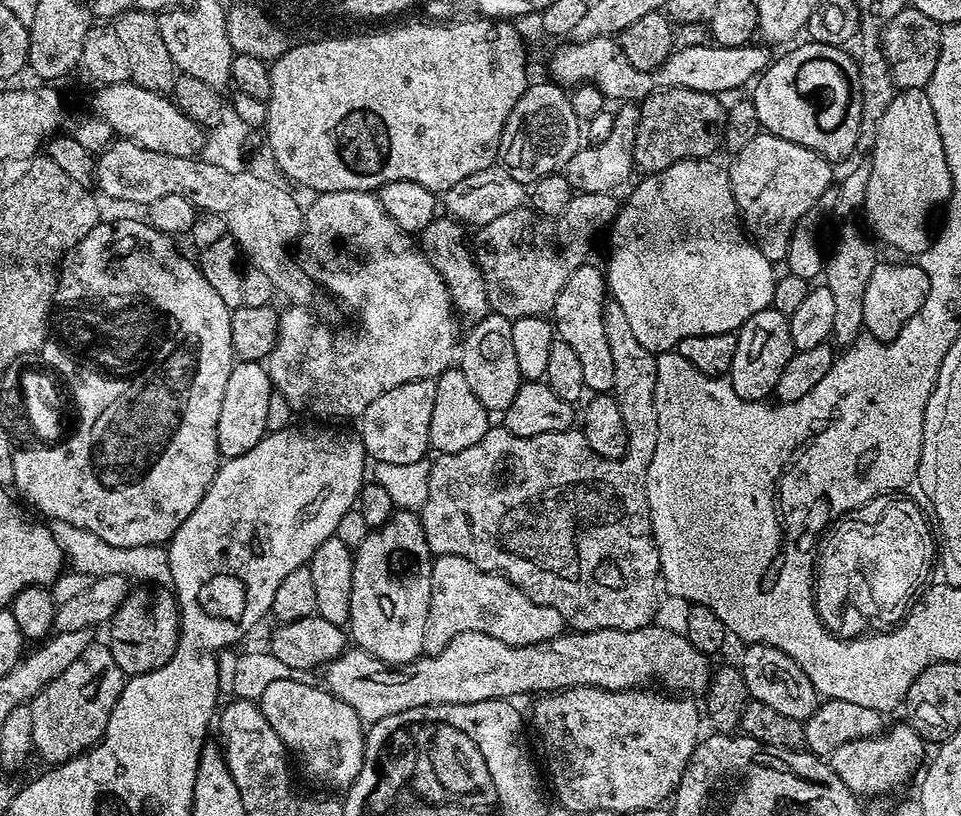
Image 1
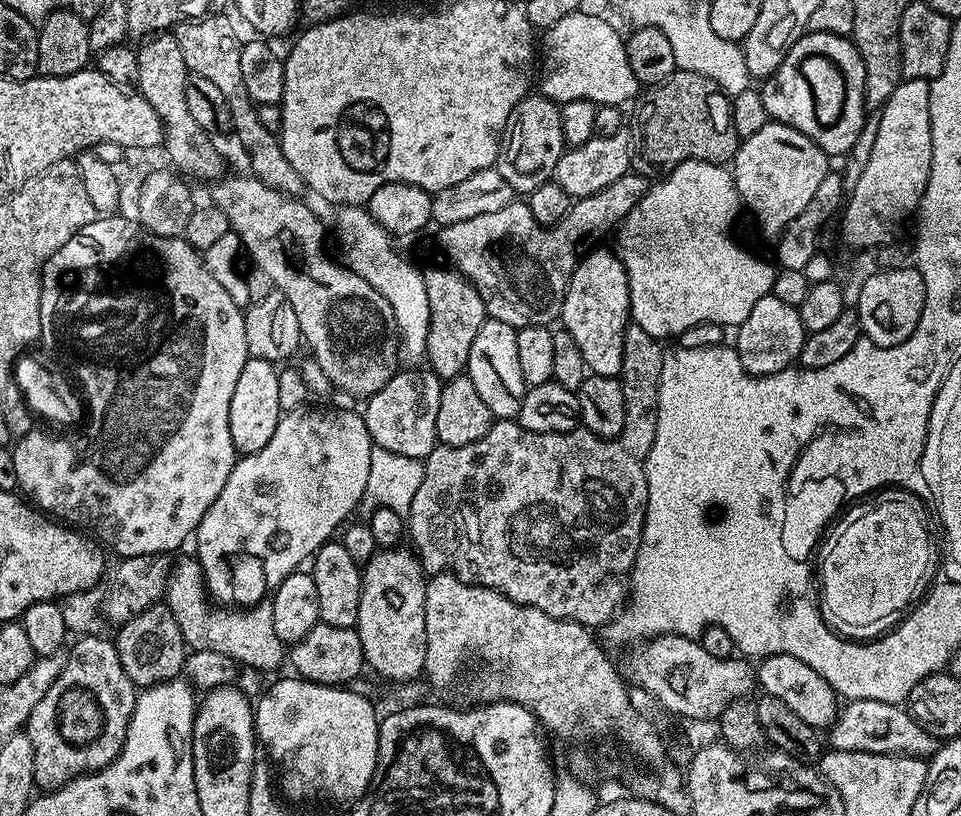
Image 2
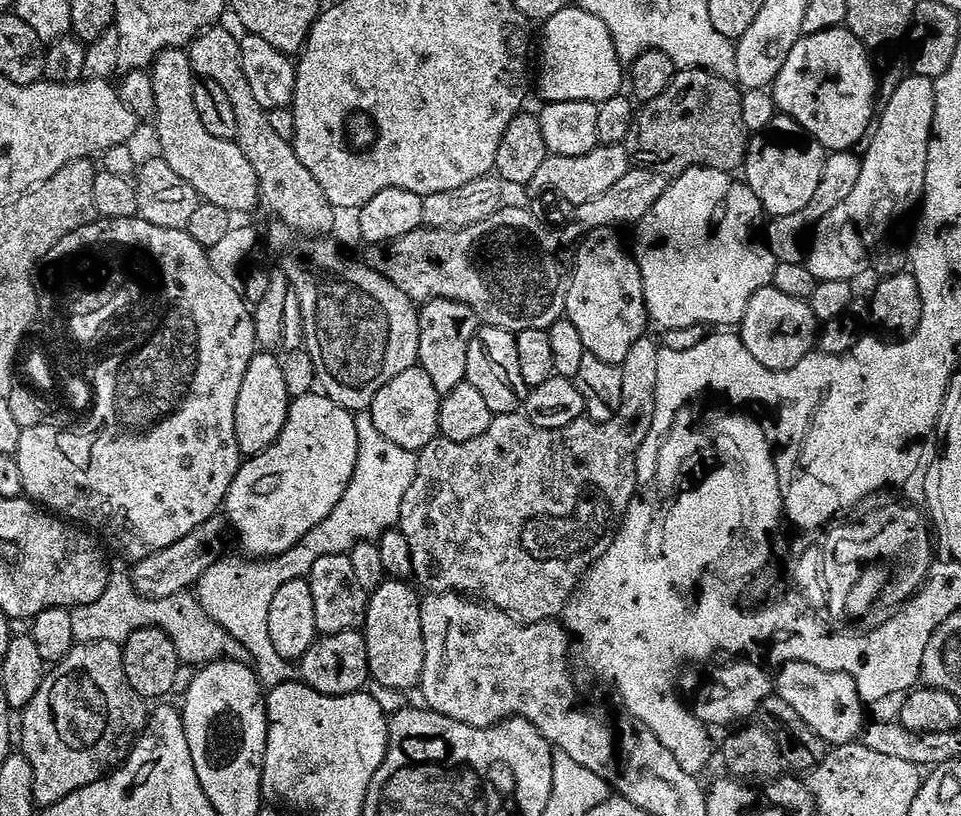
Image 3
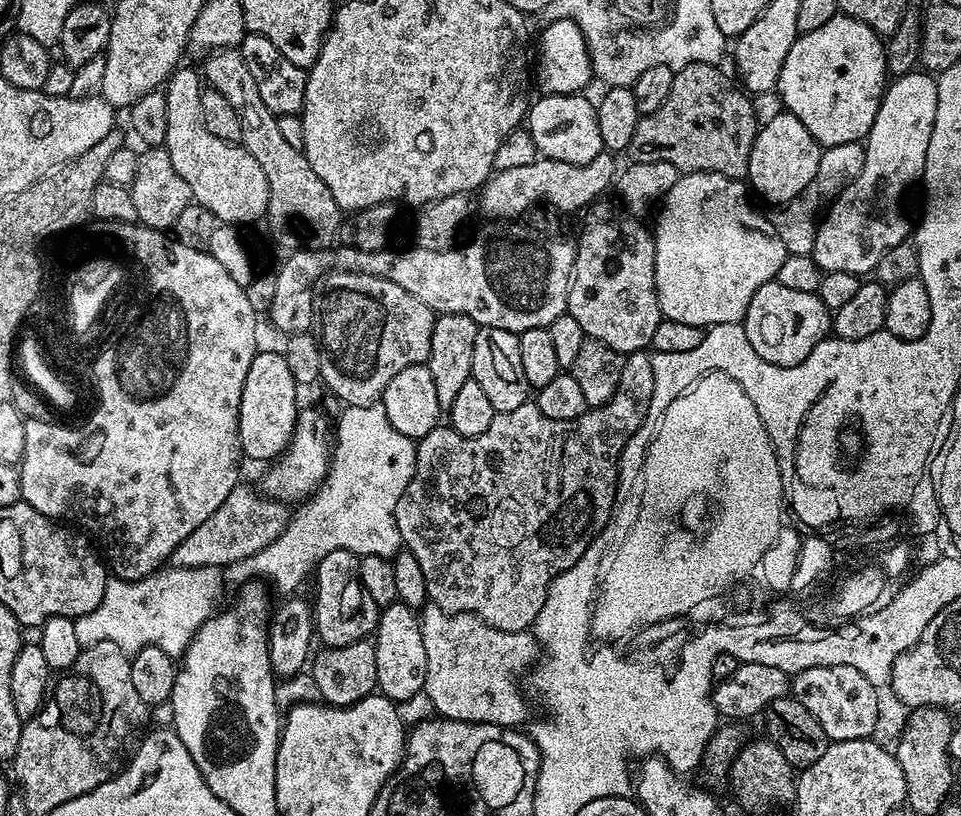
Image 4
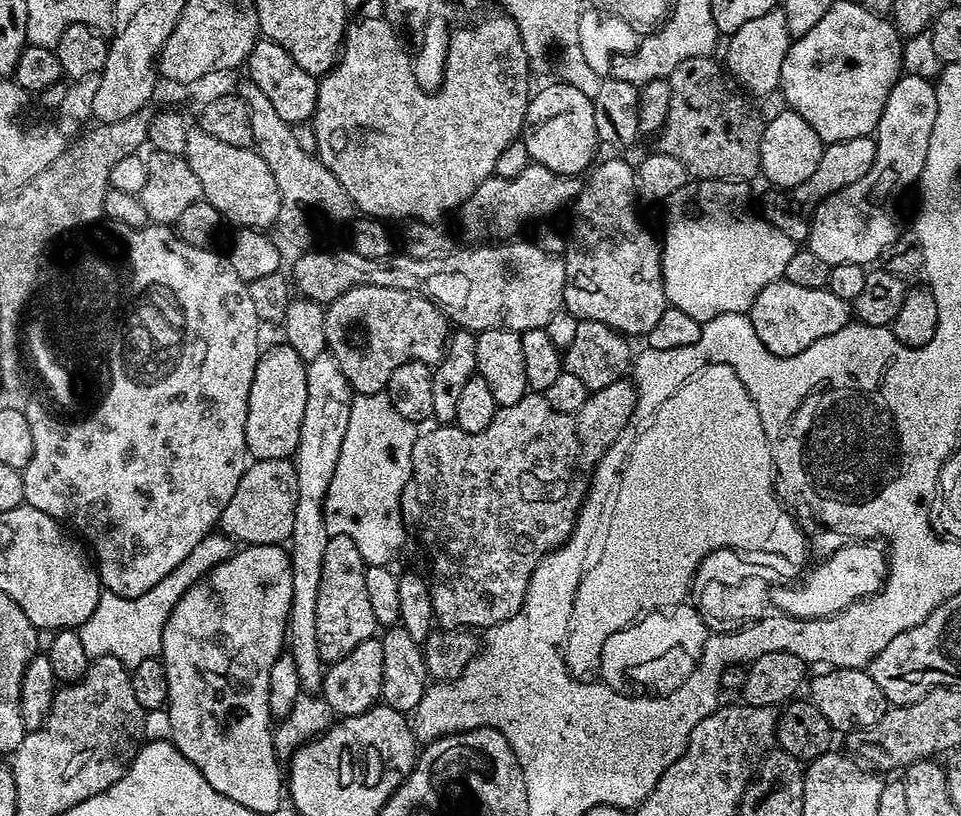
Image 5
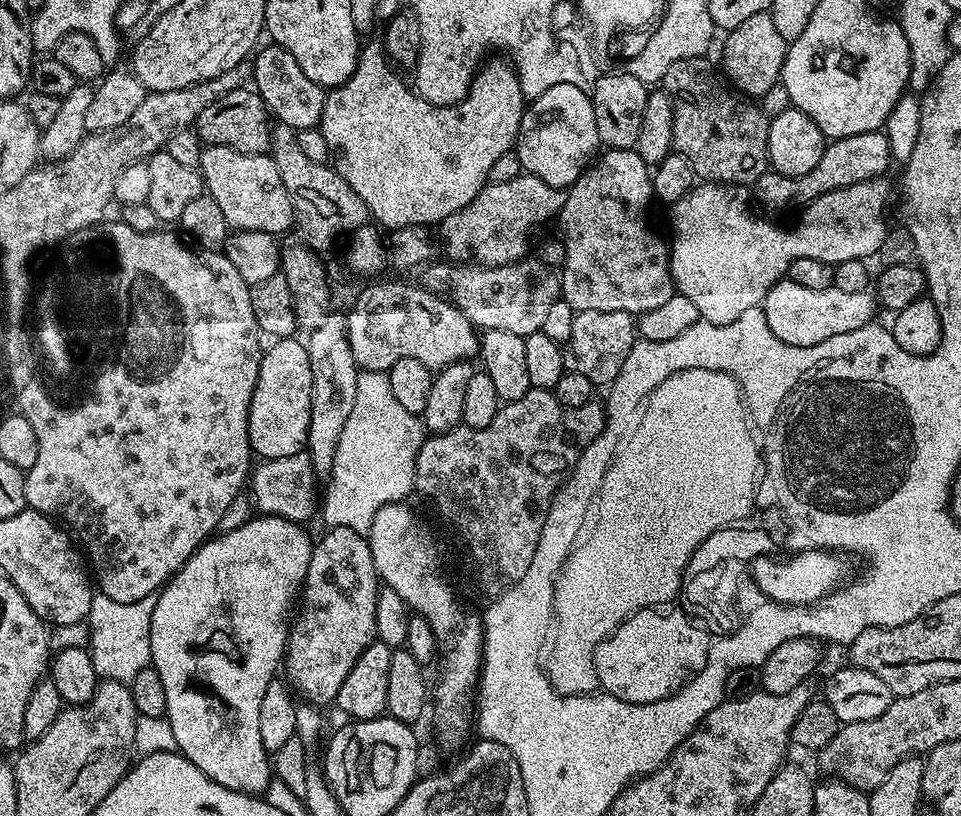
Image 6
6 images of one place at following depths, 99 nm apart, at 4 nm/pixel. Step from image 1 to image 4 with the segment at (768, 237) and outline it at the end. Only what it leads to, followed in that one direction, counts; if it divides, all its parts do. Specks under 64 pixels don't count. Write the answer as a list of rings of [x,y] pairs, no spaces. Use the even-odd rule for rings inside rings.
[[[785,110],[778,114],[778,118],[759,125],[754,146],[750,150],[747,183],[755,195],[757,192],[773,200],[773,205],[785,204],[790,198],[802,194],[806,186],[810,186],[814,174],[818,174],[821,151],[822,145],[812,137],[810,130],[806,130],[806,126],[802,126],[792,112]]]

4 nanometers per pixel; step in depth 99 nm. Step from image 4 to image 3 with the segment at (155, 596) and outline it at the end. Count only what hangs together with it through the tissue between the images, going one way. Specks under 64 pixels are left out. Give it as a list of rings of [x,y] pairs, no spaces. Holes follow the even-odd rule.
[[[117,570],[111,573],[108,585],[99,598],[82,607],[71,608],[69,612],[77,643],[94,640],[123,642],[139,628],[161,628],[170,642],[174,642],[174,650],[178,650],[181,665],[203,666],[211,660],[249,659],[246,646],[239,644],[225,628],[211,620],[191,591],[175,592],[166,598],[142,596],[133,586],[131,575],[124,573],[123,576]]]

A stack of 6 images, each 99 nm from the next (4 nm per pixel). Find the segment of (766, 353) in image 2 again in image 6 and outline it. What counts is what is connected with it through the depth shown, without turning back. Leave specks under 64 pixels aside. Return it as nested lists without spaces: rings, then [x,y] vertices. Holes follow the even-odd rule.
[[[787,278],[779,280],[766,294],[762,305],[766,314],[766,326],[782,342],[790,346],[818,346],[834,334],[850,334],[850,330],[862,330],[862,326],[877,319],[878,305],[871,291],[850,294],[837,288],[810,290],[797,286]]]

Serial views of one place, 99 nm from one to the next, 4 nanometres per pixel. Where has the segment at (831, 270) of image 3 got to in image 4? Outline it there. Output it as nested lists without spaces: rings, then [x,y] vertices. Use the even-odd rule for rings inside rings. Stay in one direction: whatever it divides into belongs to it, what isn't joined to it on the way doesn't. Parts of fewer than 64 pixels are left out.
[[[913,70],[895,77],[895,79],[885,87],[884,95],[881,96],[880,105],[878,106],[878,118],[874,118],[874,126],[870,130],[870,134],[863,141],[866,162],[862,162],[862,174],[858,174],[858,178],[854,178],[854,182],[850,182],[850,186],[846,186],[846,190],[842,190],[842,194],[837,196],[831,204],[827,205],[822,219],[816,225],[816,237],[814,238],[812,257],[814,258],[814,262],[819,266],[821,272],[871,273],[878,266],[878,258],[882,258],[882,254],[886,254],[886,250],[903,244],[909,239],[910,224],[908,228],[907,222],[900,217],[900,203],[903,202],[904,195],[906,195],[915,184],[917,187],[917,185],[921,183],[924,175],[924,167],[926,166],[926,146],[930,146],[930,134],[934,130],[934,114],[938,114],[938,86],[936,82],[937,77],[933,75],[933,73],[927,70]]]

